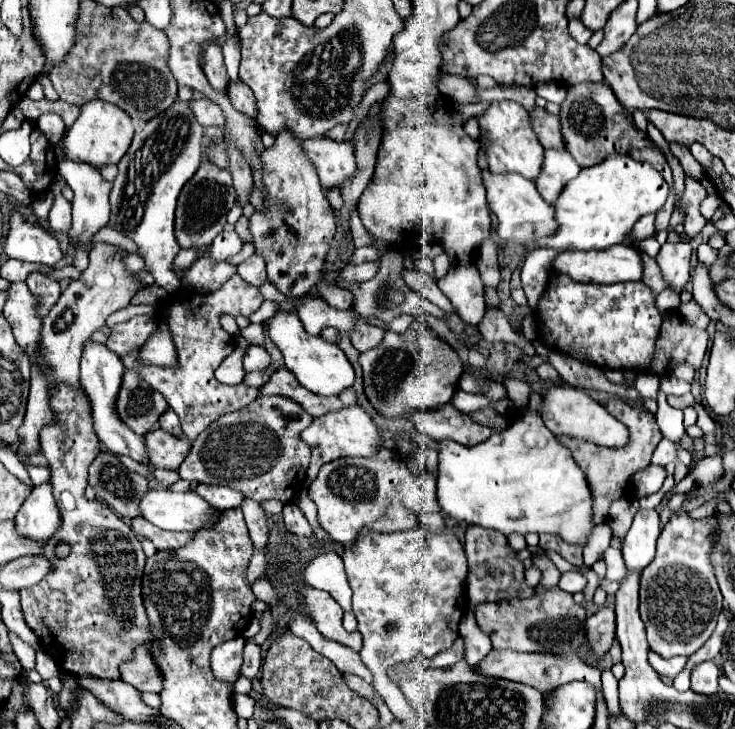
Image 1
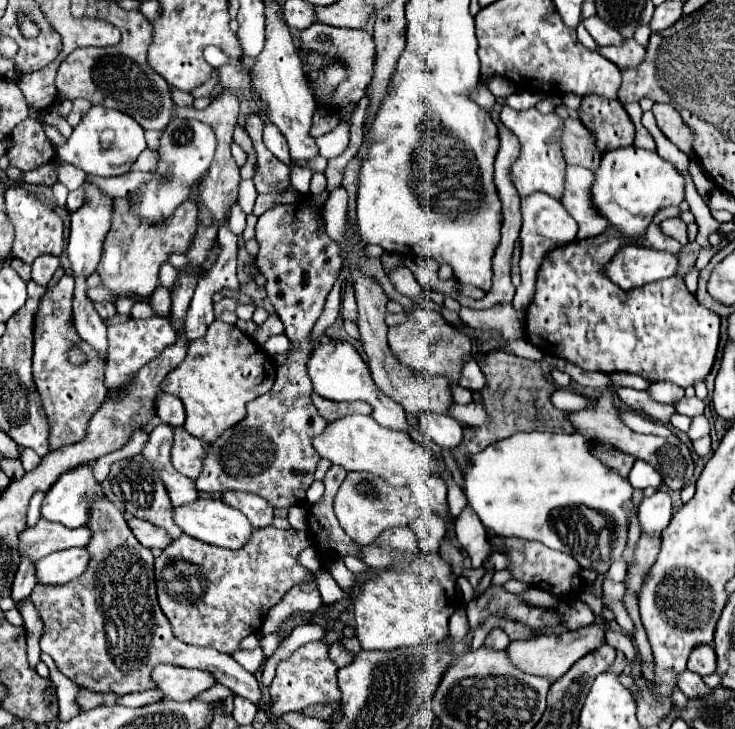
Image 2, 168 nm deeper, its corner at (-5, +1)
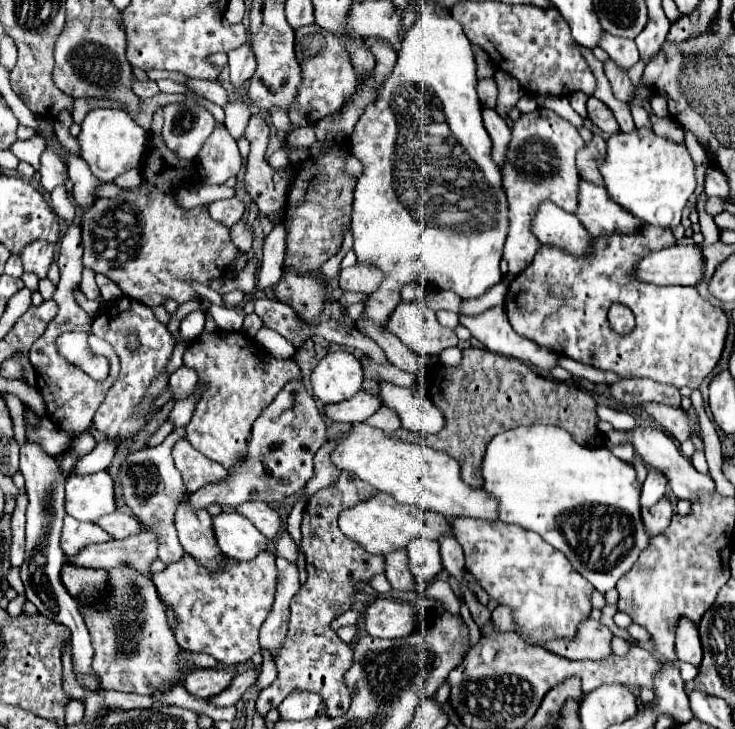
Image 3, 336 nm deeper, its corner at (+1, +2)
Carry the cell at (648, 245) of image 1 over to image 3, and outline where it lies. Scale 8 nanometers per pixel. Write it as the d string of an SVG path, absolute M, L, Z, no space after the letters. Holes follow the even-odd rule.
M650 128L612 134L608 138L608 156L600 166L600 172L614 202L624 206L636 218L662 228L674 228L680 224L682 208L698 186L694 160L686 144L658 136Z

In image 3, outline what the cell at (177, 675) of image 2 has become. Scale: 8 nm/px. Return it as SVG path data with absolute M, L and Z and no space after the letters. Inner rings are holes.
M210 668L210 670L194 670L186 676L184 688L198 696L198 698L212 698L214 694L220 694L226 690L232 682L232 672L222 668Z

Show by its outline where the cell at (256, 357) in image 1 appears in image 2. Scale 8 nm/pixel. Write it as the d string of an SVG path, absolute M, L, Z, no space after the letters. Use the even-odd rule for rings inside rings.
M282 333L282 335L274 335L270 337L266 343L264 343L264 351L272 357L272 355L278 355L278 353L284 353L290 349L290 341L288 337Z

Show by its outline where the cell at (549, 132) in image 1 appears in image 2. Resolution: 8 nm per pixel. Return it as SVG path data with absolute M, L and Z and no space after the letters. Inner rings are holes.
M576 117L564 119L562 155L566 163L582 165L582 167L588 167L590 171L594 171L600 163L602 155L592 147L592 135L588 135L588 129L584 129Z

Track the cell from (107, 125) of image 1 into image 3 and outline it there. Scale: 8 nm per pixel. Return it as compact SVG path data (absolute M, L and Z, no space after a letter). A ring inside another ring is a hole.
M94 108L82 122L82 132L78 134L82 158L88 162L92 174L100 182L112 182L116 176L140 168L148 152L148 134L122 110Z

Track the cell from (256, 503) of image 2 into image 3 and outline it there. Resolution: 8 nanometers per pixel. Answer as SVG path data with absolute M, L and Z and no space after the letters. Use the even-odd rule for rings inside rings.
M244 502L236 510L242 516L246 516L270 540L276 538L282 530L282 518L278 516L278 512L272 506L268 506L264 502Z

